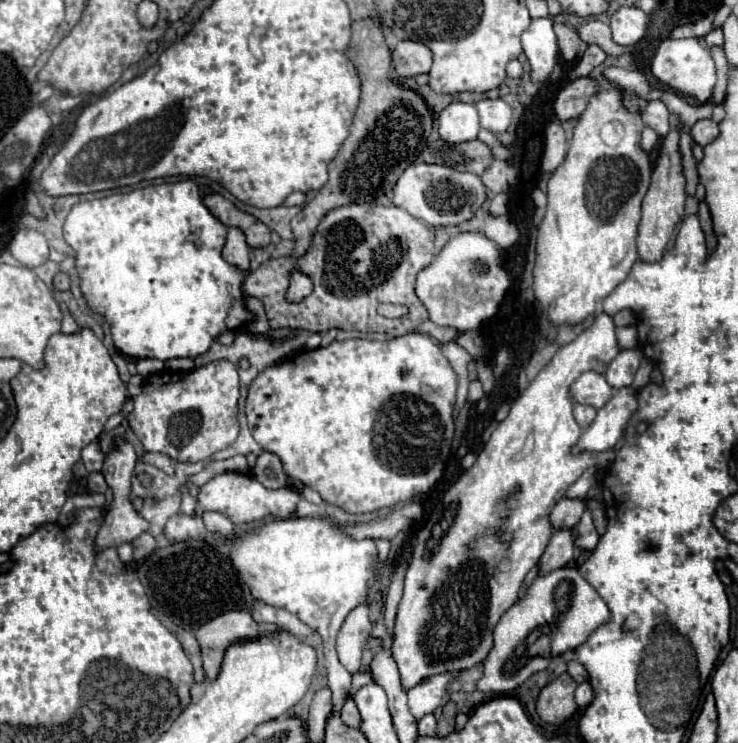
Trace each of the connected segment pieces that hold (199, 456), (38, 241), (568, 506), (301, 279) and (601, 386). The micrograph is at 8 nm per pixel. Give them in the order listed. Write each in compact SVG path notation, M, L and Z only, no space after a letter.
M212 361L188 373L166 373L168 377L150 377L142 393L134 397L134 409L128 415L130 427L146 451L164 453L172 461L196 463L226 449L238 437L238 373L230 361Z
M18 229L8 245L12 257L26 267L40 267L48 261L48 241L32 229Z
M560 499L554 509L550 511L550 525L558 531L558 529L572 529L580 515L584 513L584 501L582 499Z
M294 269L290 273L290 285L288 285L288 291L286 291L286 301L300 303L310 293L312 293L312 281L310 281L310 277Z
M586 371L570 385L572 399L582 405L590 405L594 409L604 407L604 403L612 397L612 391L614 389L606 383L604 375L600 375L598 371Z

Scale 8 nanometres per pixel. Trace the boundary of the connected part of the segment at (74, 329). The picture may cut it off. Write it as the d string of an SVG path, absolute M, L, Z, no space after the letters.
M60 305L62 307L62 313L64 313L64 321L62 321L62 333L64 335L76 335L80 333L80 327L76 325L76 321L70 317L70 313L66 311L66 305Z

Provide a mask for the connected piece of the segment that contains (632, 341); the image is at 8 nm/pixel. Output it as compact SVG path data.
M616 327L616 337L622 349L636 347L636 329L634 327Z

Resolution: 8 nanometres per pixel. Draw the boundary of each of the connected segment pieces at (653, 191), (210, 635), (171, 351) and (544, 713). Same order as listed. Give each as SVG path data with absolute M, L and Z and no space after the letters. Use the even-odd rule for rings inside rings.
M672 129L662 143L660 159L656 163L656 169L652 173L652 183L650 189L642 201L642 219L638 223L638 235L636 235L636 245L638 245L638 255L642 261L656 263L662 259L662 253L666 249L666 243L670 235L674 233L676 223L684 215L684 201L686 201L686 191L684 191L684 177L682 177L682 165L680 165L680 153L678 153L678 129Z
M226 611L196 631L196 639L202 649L204 671L208 679L216 679L222 669L224 651L238 641L256 639L262 631L252 619L250 611Z
M192 179L76 203L70 209L62 231L66 243L76 251L76 271L82 295L88 307L106 319L114 343L120 343L116 349L124 355L160 361L198 357L210 349L220 333L234 331L252 319L242 295L242 283L248 277L248 271L222 259L226 225L204 207L199 188Z
M562 673L552 683L548 683L540 691L536 703L540 717L552 725L560 725L566 719L570 719L572 713L578 709L574 703L574 691L576 691L576 683L568 673Z

